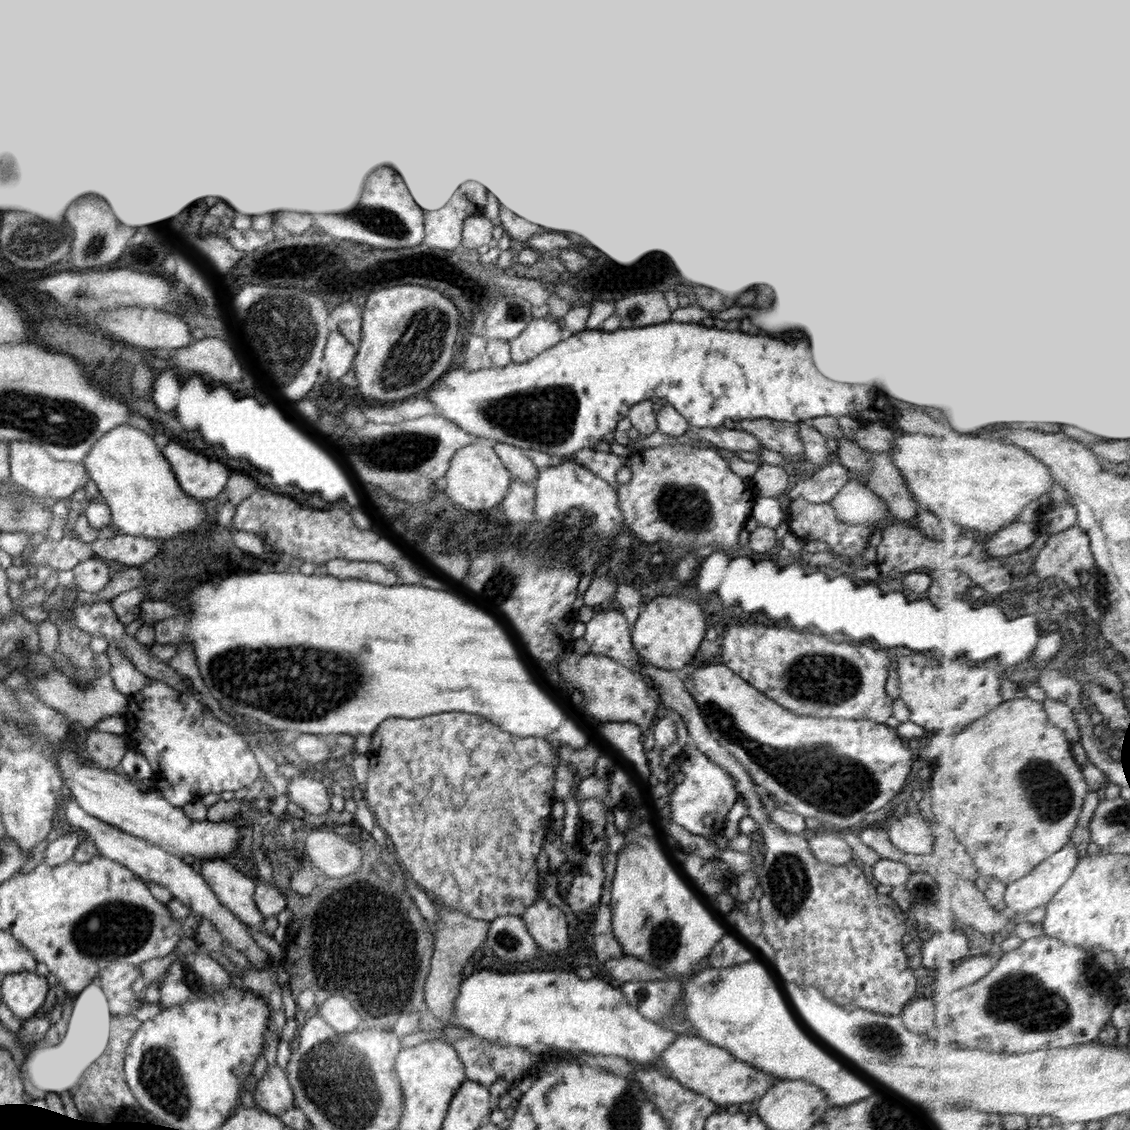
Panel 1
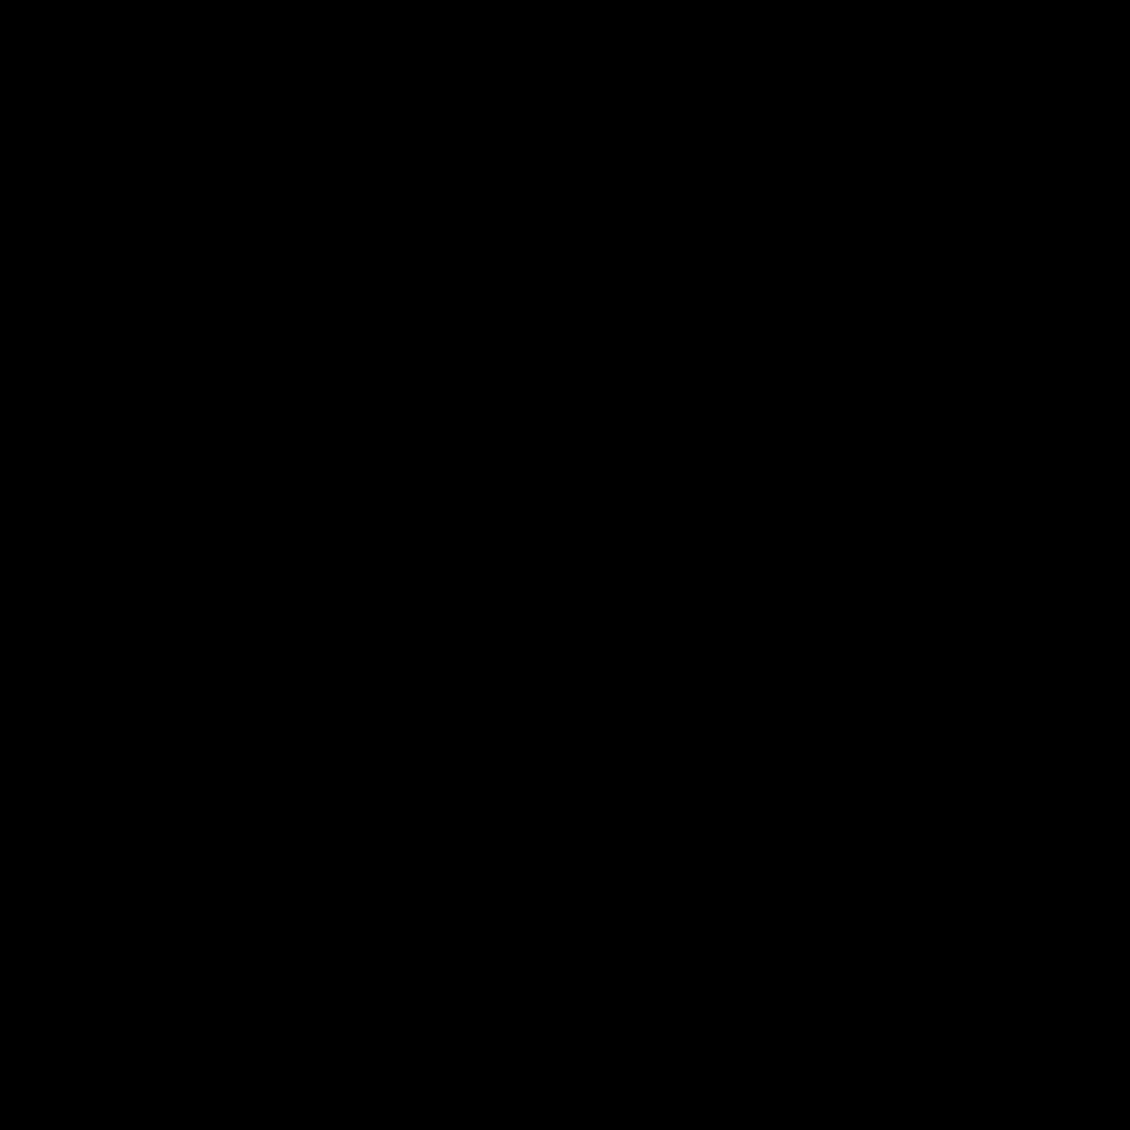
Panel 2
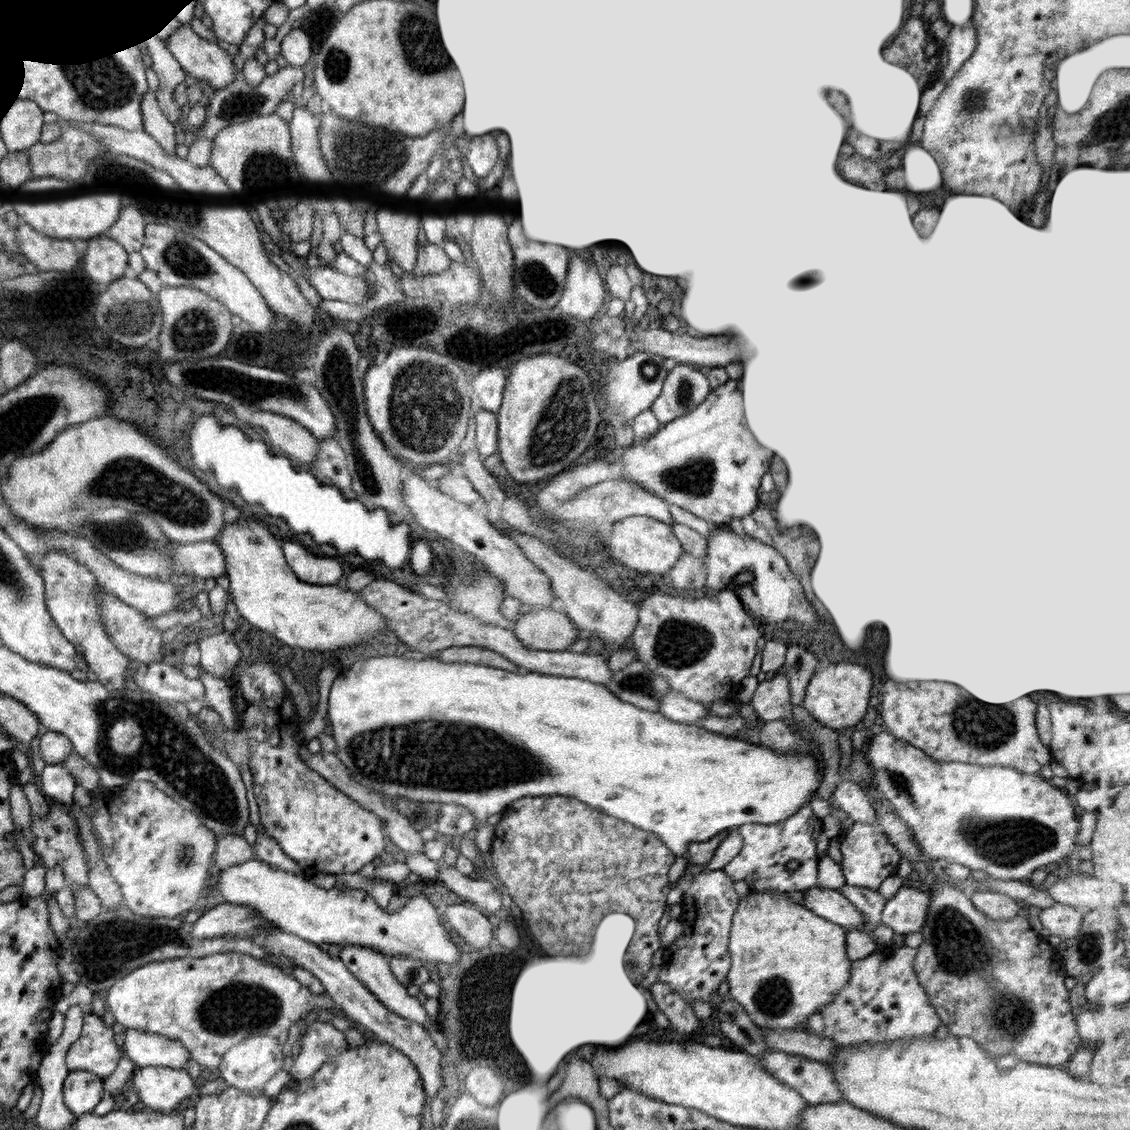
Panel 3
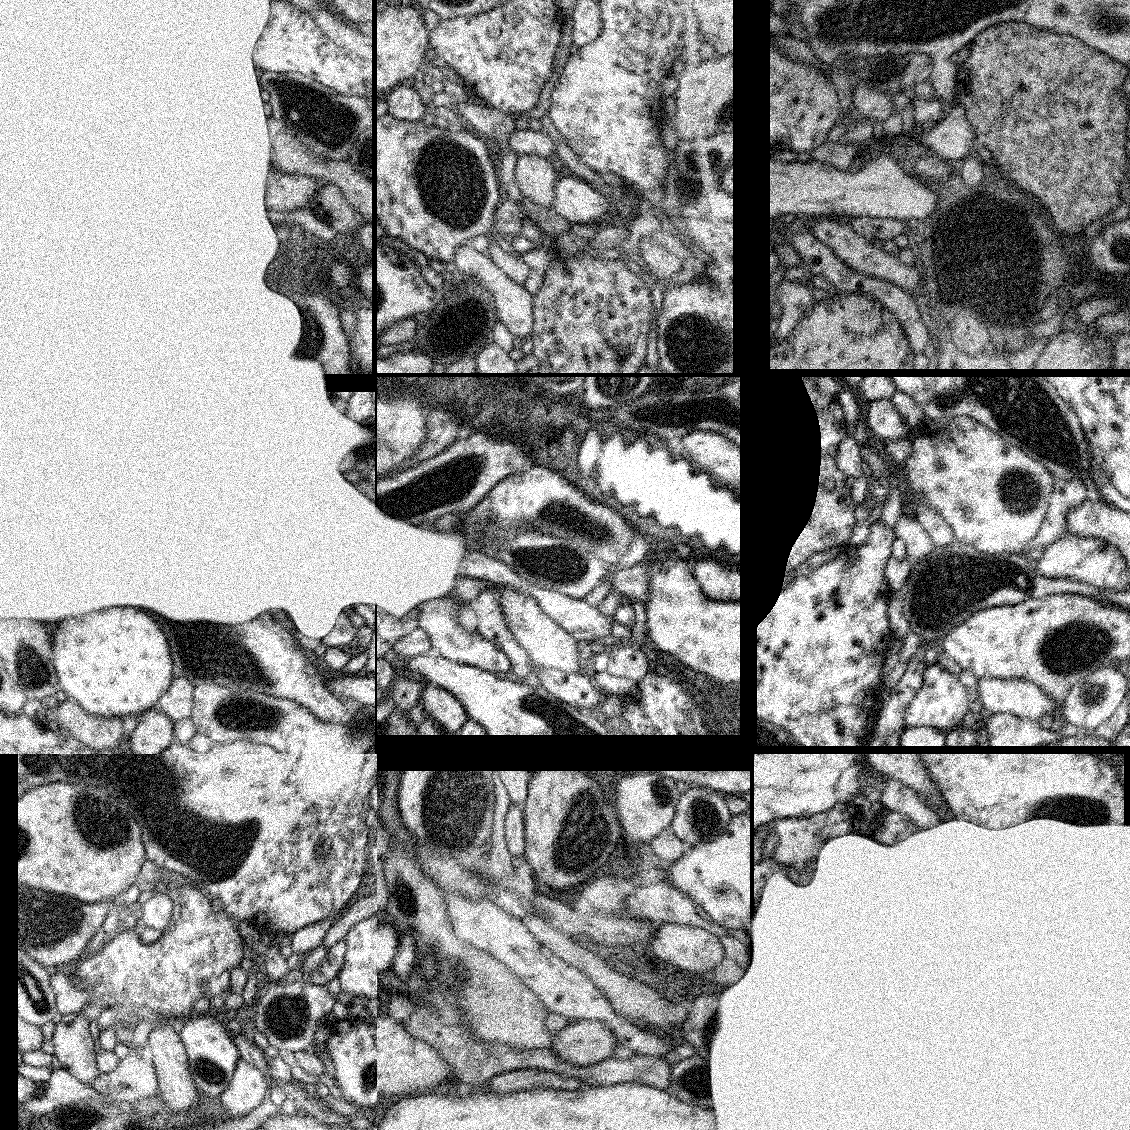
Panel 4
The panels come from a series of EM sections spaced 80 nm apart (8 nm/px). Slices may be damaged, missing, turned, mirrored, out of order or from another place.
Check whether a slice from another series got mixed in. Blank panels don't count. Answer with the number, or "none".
none

